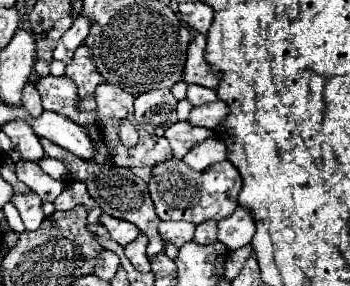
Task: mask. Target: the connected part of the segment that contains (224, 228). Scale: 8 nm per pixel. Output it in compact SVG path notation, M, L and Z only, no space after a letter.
M237 208L233 216L227 220L219 220L219 242L229 248L229 252L235 252L247 244L251 244L251 238L255 234L255 222L251 220L249 212L243 212L243 208Z

